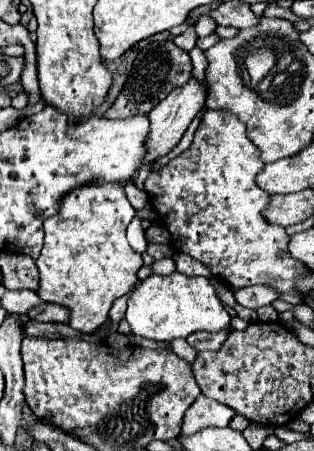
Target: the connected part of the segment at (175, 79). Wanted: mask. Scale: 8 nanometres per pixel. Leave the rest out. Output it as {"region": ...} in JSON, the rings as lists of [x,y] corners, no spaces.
{"region":[[[161,41],[161,43],[151,43],[143,47],[133,63],[133,71],[113,103],[113,107],[107,111],[107,117],[111,119],[125,119],[131,115],[147,115],[155,105],[159,105],[175,87],[185,85],[191,77],[191,57],[187,51],[179,49],[173,41]]]}

